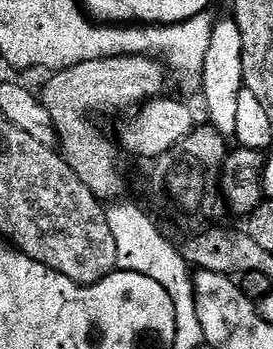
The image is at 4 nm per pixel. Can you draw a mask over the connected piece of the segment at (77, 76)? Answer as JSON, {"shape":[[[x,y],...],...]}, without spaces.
{"shape":[[[145,54],[137,56],[113,56],[112,58],[102,58],[101,60],[85,60],[85,64],[70,66],[64,70],[56,70],[50,75],[51,78],[43,86],[41,101],[49,116],[53,116],[55,130],[59,133],[57,143],[63,158],[77,172],[81,184],[89,188],[96,198],[100,200],[119,200],[124,197],[123,189],[127,186],[127,178],[123,175],[123,166],[119,163],[121,150],[114,141],[111,142],[103,135],[103,130],[94,122],[95,114],[115,114],[118,110],[130,111],[138,108],[145,102],[158,98],[164,93],[169,82],[169,74],[162,61],[148,58]]]}

